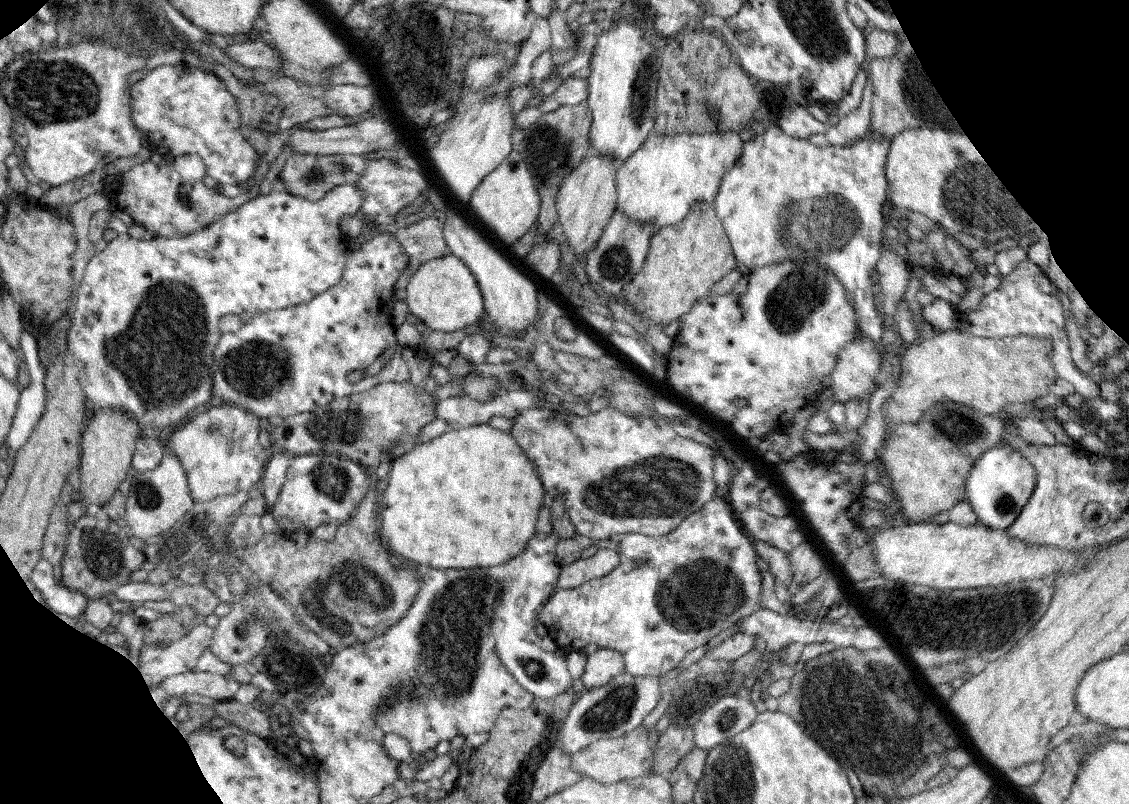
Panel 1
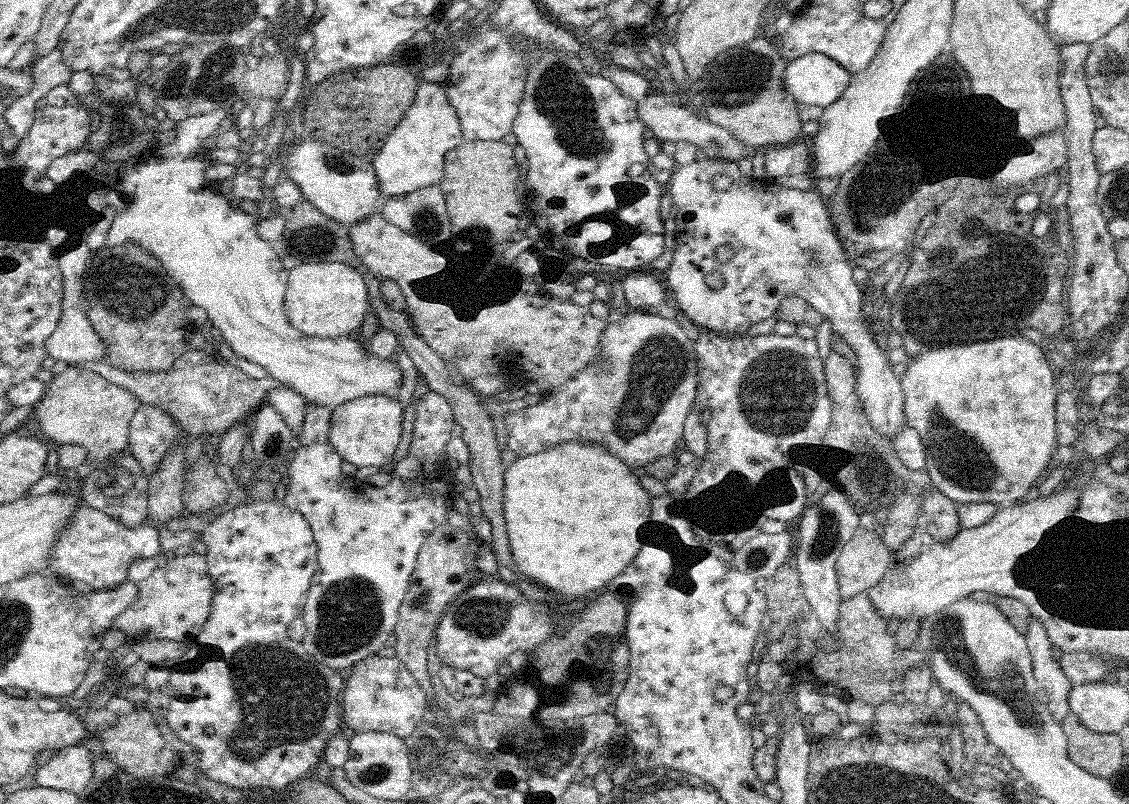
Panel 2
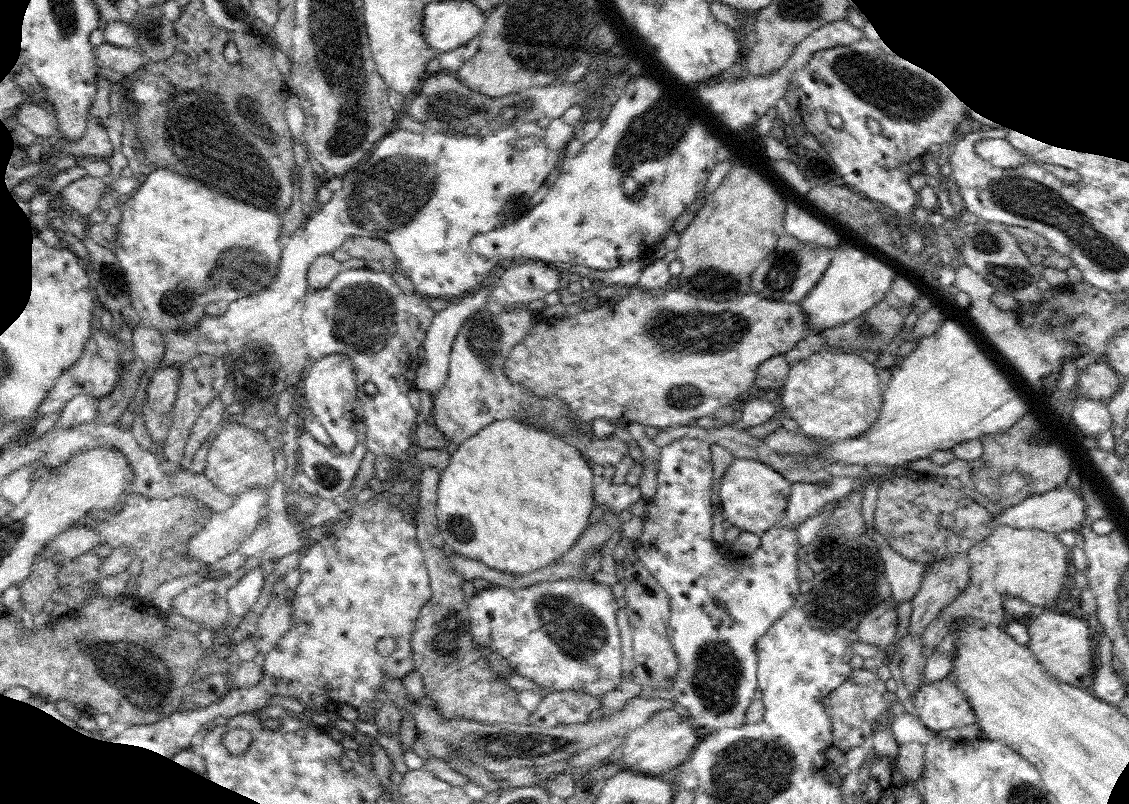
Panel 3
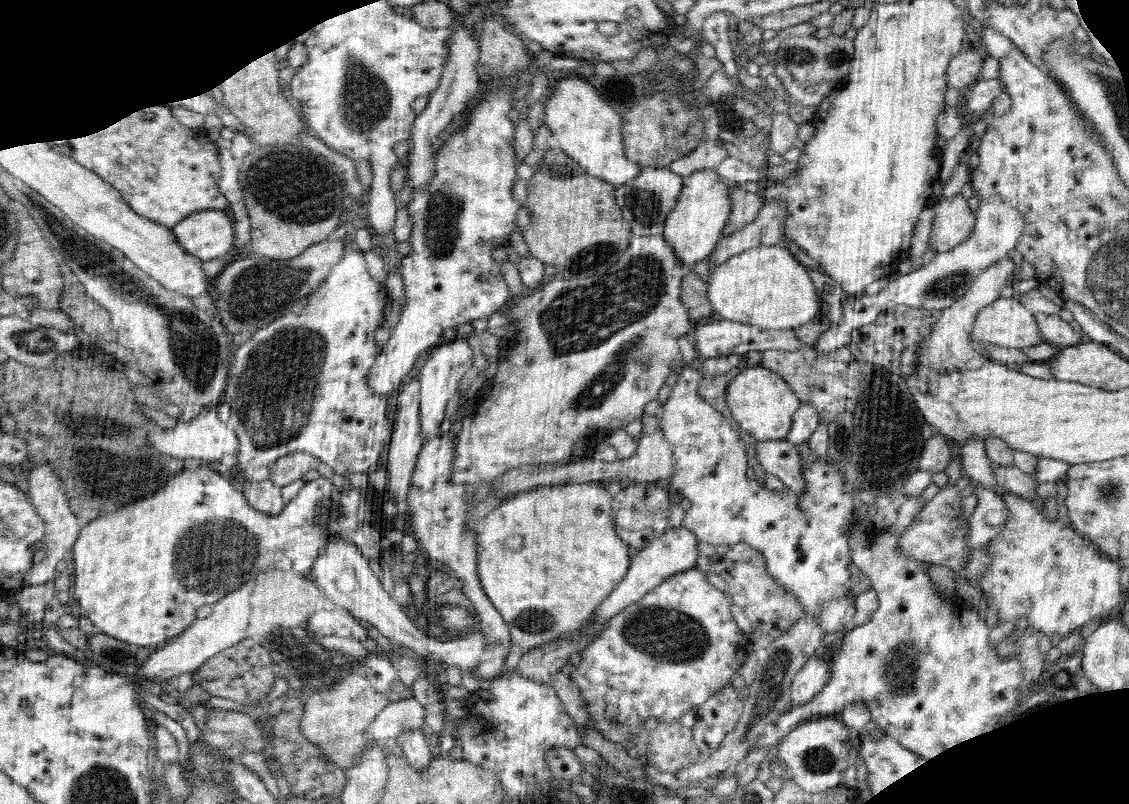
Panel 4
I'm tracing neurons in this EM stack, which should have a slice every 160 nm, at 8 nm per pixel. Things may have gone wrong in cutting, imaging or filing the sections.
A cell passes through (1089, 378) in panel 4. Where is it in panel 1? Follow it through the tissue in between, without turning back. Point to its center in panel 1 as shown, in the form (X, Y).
(222, 2)

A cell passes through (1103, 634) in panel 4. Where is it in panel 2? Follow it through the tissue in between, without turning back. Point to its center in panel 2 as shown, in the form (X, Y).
(69, 770)

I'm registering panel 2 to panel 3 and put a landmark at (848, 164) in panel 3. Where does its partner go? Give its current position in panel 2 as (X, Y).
(381, 49)

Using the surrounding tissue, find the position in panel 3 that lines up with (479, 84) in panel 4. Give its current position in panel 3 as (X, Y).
(719, 96)

